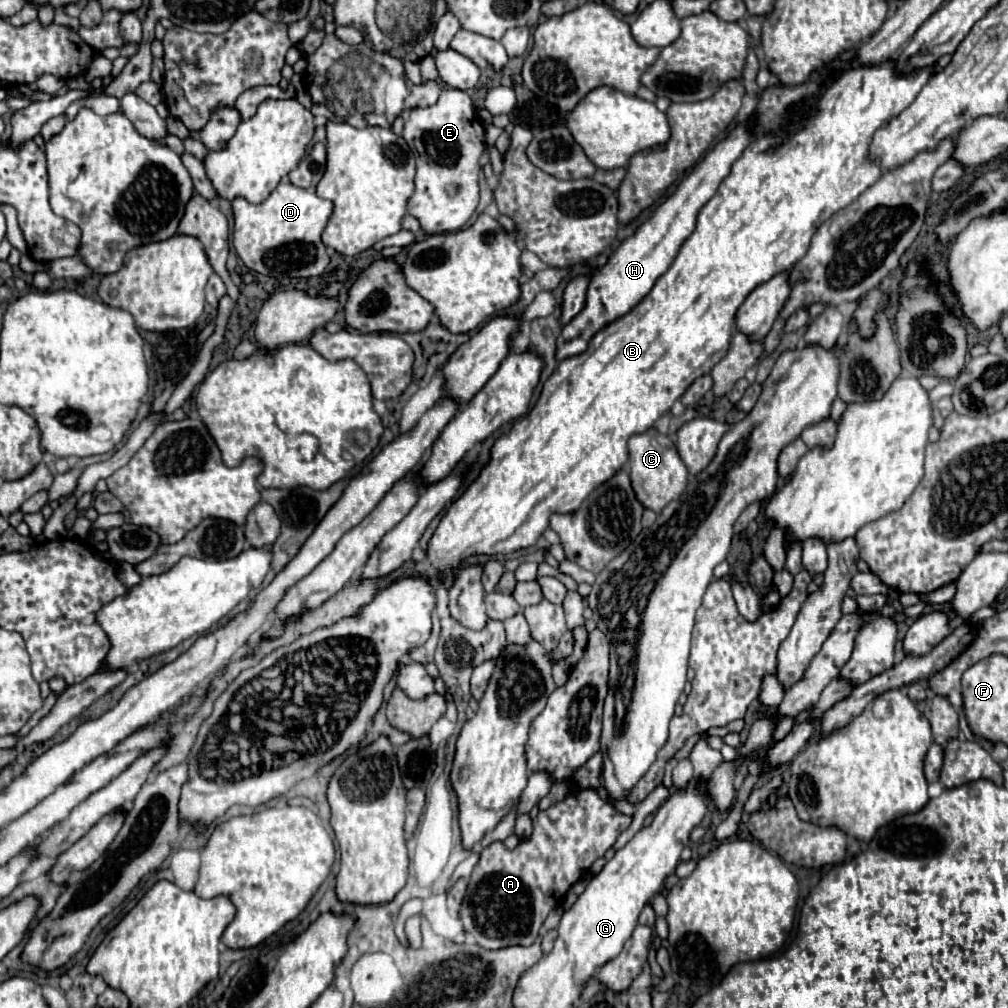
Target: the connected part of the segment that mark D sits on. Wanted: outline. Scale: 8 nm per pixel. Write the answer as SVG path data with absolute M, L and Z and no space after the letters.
M281 181L277 189L259 205L251 205L247 199L235 199L233 201L233 247L245 267L249 267L255 273L271 275L271 277L313 277L321 275L329 265L329 255L325 245L321 243L321 231L325 229L325 223L333 211L333 203L327 199L321 199L315 195L313 189L301 189L295 187L289 181Z

